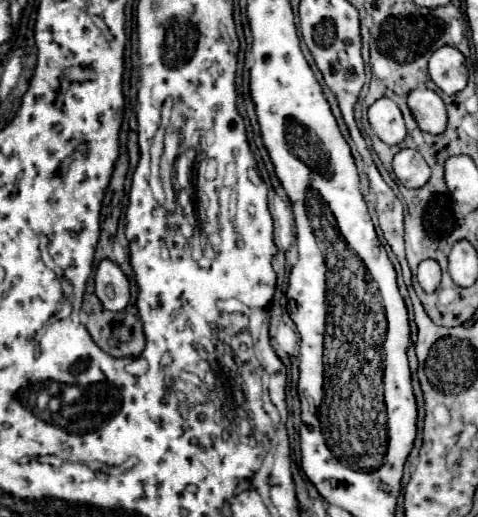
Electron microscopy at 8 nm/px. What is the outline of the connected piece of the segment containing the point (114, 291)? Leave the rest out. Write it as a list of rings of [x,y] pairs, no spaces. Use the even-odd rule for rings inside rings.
[[[109,259],[101,261],[95,275],[95,293],[101,299],[103,307],[117,313],[123,311],[129,303],[131,289],[125,273]]]

